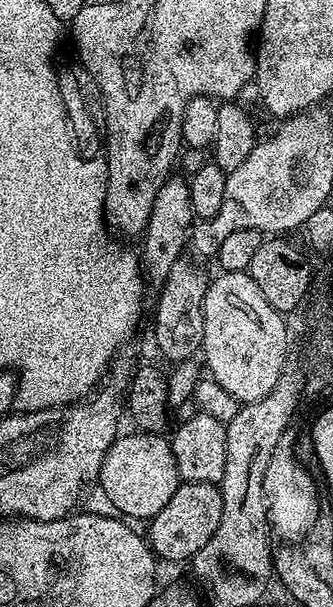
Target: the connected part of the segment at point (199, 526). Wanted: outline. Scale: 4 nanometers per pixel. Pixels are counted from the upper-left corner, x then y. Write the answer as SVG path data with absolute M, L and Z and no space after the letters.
M206 482L180 483L170 502L159 510L147 525L146 539L152 545L152 551L161 561L191 561L210 538L214 538L214 530L218 530L218 522L222 522L222 494L215 484Z

